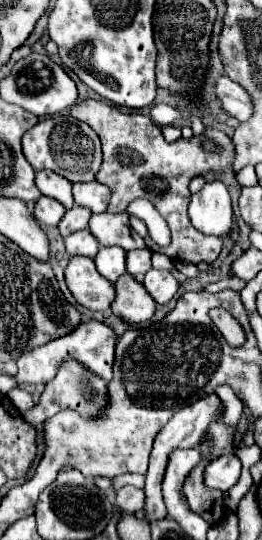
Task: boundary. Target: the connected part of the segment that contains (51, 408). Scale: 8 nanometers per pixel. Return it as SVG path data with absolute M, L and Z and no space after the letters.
M67 360L59 368L55 380L51 380L45 386L39 404L36 404L33 410L23 412L23 418L25 418L25 422L37 426L37 424L45 422L47 418L51 418L57 412L67 410L67 408L75 408L75 410L79 410L85 416L93 416L93 414L97 414L105 406L105 402L107 402L107 382L103 382L99 376L95 376L93 372L89 372L83 366L79 366L75 360Z

